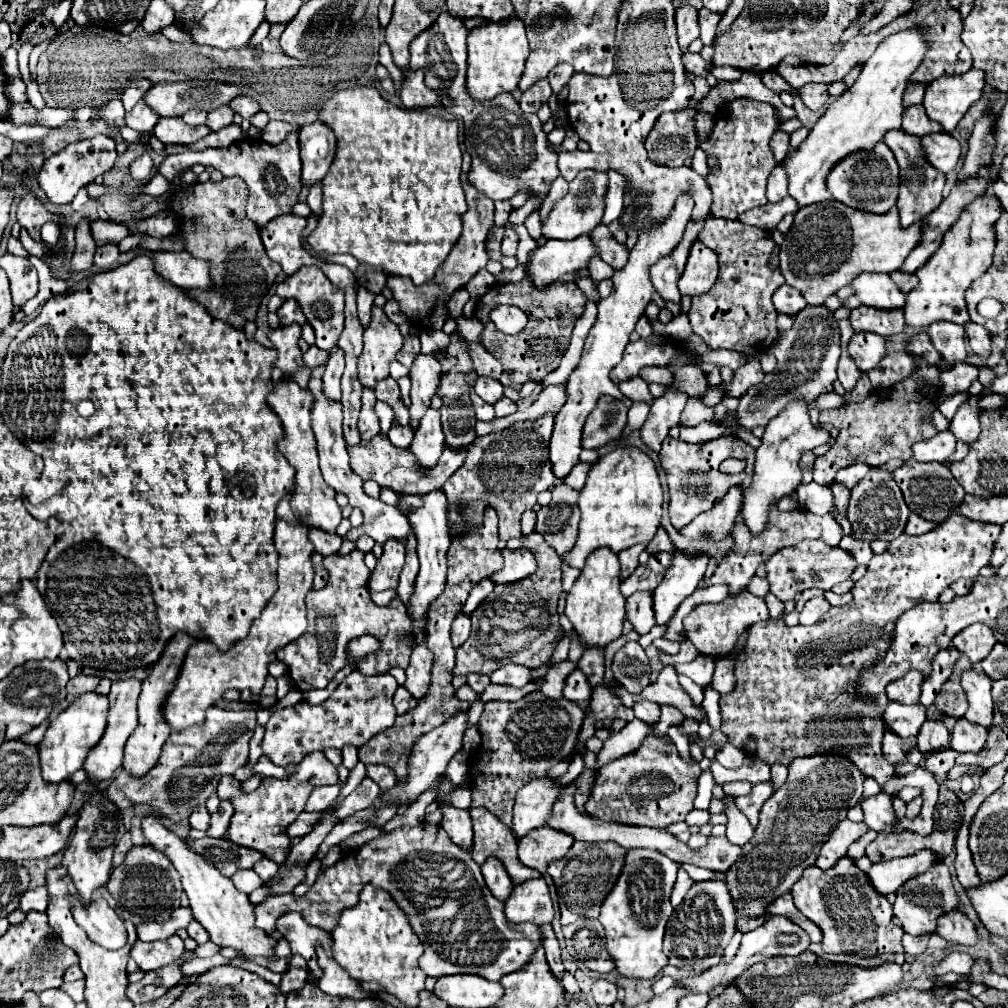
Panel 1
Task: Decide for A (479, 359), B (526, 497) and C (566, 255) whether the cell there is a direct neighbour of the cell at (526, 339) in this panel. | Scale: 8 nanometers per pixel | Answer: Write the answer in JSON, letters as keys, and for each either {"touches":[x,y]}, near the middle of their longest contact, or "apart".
{"A":{"touches":[494,357]},"B":"apart","C":{"touches":[540,288]}}

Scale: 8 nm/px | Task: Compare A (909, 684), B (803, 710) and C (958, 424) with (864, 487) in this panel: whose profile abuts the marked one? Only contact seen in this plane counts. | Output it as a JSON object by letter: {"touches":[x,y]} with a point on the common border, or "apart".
{"A":"apart","B":{"touches":[896,538]},"C":"apart"}

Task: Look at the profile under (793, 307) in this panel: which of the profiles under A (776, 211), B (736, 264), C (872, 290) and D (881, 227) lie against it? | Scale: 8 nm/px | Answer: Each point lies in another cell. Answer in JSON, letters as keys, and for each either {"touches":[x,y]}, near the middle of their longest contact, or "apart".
{"A":"apart","B":{"touches":[772,300]},"C":"apart","D":{"touches":[798,291]}}

